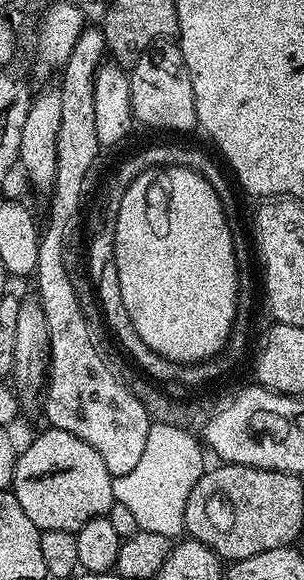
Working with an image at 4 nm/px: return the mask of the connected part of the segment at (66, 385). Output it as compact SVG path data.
M85 27L73 43L69 59L65 59L61 66L63 78L57 81L57 88L61 91L61 131L57 131L57 175L50 194L51 222L41 233L33 281L39 284L37 300L45 311L49 327L51 355L47 358L45 392L41 397L46 424L53 429L69 431L69 435L77 435L77 439L89 443L89 447L101 455L112 478L117 478L133 471L141 459L153 418L146 413L129 385L113 379L105 363L101 363L96 348L88 338L81 303L77 303L77 291L73 291L73 283L69 283L63 258L63 232L67 225L72 224L71 213L78 211L87 176L101 153L94 111L94 79L100 65L104 64L106 53L102 28Z

